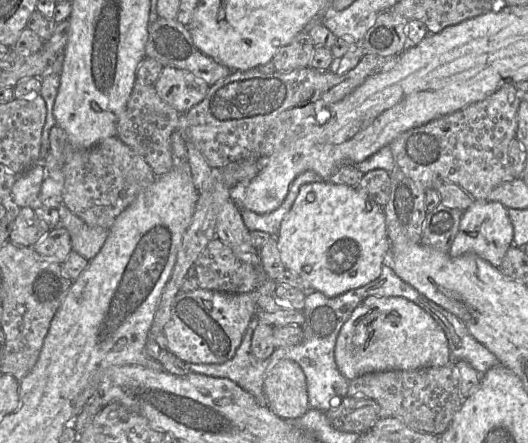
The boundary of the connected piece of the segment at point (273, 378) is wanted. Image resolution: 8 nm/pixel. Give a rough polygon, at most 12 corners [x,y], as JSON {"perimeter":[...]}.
{"perimeter":[[292,360],[267,369],[266,406],[296,420],[310,409],[305,375]]}

